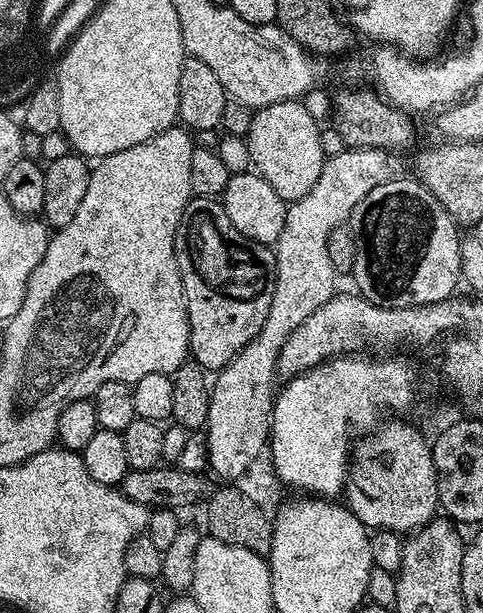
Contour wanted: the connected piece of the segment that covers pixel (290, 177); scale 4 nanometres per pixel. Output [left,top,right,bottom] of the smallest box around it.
[247,99,327,202]

